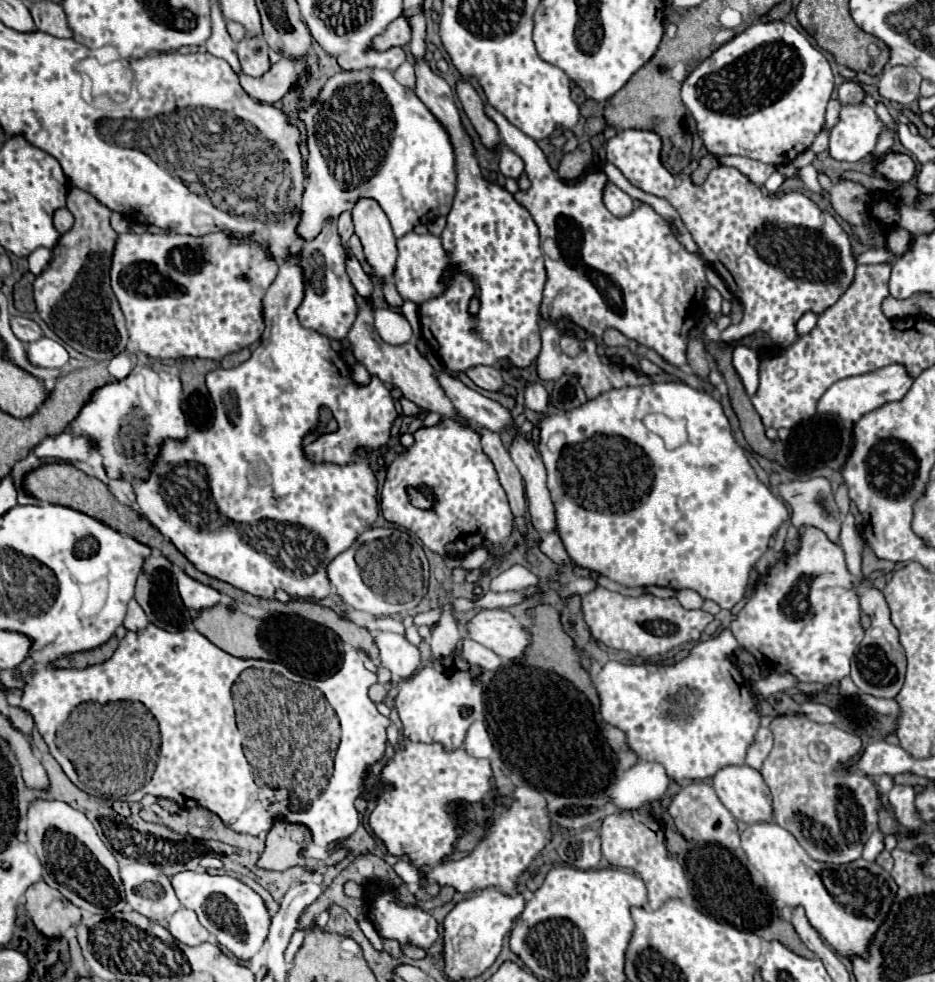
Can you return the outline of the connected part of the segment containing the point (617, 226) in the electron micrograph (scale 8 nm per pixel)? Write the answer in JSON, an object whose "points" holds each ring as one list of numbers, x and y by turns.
{"points":[[485,106,485,112,497,124,505,146,519,154,525,162,525,172,531,180,531,188,521,192,521,196,515,196,515,200,523,204,533,216,541,232,541,240,551,238,559,248,559,258,549,258,545,254,547,282,539,306,539,316,553,324,557,320,569,320,595,338,599,338,607,328,615,328,623,336,653,348,665,362,679,368,685,366,687,334,703,312,703,296,709,288,705,280,707,260,701,254,685,250,685,246,673,236,671,226,649,204,635,206,631,218,615,218,603,204,603,190,609,180,601,170,589,172,577,182,565,182,559,178,556,170,551,170,545,154,533,138,519,132,519,128,515,128,503,114,495,112,495,108]]}

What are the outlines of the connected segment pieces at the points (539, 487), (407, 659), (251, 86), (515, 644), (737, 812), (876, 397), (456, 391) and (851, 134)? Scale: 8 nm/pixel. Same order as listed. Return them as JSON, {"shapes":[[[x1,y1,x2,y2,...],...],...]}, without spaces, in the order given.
{"shapes":[[[515,438,511,444,511,458,525,482,525,494,527,494,527,504,529,504,527,506,529,524,541,534,557,532,555,506,549,498,547,472,545,472,541,456,527,440]],[[377,632,373,634,375,644,381,650,381,664,391,670,393,678,411,678,419,664,421,664,421,654,415,644,411,644,405,636,395,634,395,632]],[[281,58,277,64,273,64,263,76,247,76,241,74,241,84,243,90,259,102,267,102,273,104,277,100,281,100,291,86,297,88,305,88,309,82,309,74,307,74,307,66,303,64,303,60,287,60]],[[483,608,465,624,467,636,503,658,521,658,529,644,529,634,507,610]],[[727,766,713,776,713,788,735,820,771,822,773,800,763,776,751,766]],[[891,364,891,366,885,366,885,368,875,370,875,372,869,372,869,374,843,378,843,380,835,382,831,388,827,388,827,392,819,398,817,412,819,414,833,414,845,426,851,426,863,414,867,414,867,412,883,406,885,402,901,400,907,394,907,388,911,388,911,384,913,384,913,378,907,376,907,370,903,366,899,366,899,364]],[[437,372,435,376,437,376,441,388,447,392,451,402,455,404,455,408,465,418,469,418,477,424,483,424,485,428,491,428,493,432,501,432,505,426,513,424,509,410,503,408,499,402,493,402,493,400,485,398,483,394,467,388,465,384,461,384,453,376,449,376,449,372]],[[867,104,843,106,839,124,831,130,829,152,835,160,857,162,877,144,879,130,883,122,877,118,875,110]]]}

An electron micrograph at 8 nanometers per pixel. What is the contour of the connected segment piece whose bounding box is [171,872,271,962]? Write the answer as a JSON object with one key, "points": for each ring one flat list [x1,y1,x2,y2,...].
{"points":[[207,872,175,874,171,878,171,884,181,904,185,908,191,908,197,914,201,926,207,928,217,938,217,942,227,948,235,958,247,962,261,950,271,926,271,914,263,898,247,884,229,874,211,876]]}

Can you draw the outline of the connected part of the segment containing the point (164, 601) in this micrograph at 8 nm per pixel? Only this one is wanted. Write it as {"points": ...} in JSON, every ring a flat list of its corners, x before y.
{"points":[[151,556,147,560,147,564,143,566,143,572,137,578,135,600,145,610,149,622,159,626,159,628,163,628,163,630,179,632,179,630,189,626,189,624,185,624,185,622,189,622,189,612,187,612,187,608,183,608,183,602,181,602,179,592,177,592,173,570,171,570,169,560,165,556]]}

